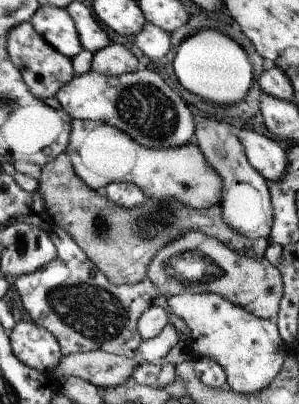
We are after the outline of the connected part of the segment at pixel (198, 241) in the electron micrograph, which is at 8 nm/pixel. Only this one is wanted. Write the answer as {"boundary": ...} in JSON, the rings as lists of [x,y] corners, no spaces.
{"boundary":[[[199,231],[188,232],[164,246],[147,267],[147,280],[156,288],[160,301],[183,293],[215,293],[260,319],[276,320],[283,298],[280,272],[265,257],[246,258]]]}

